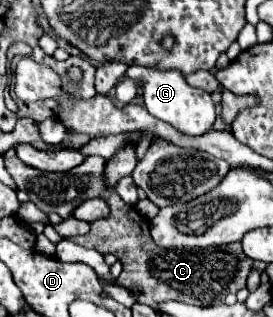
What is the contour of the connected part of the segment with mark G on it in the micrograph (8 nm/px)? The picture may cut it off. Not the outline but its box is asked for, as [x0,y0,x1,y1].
[126,65,216,135]

